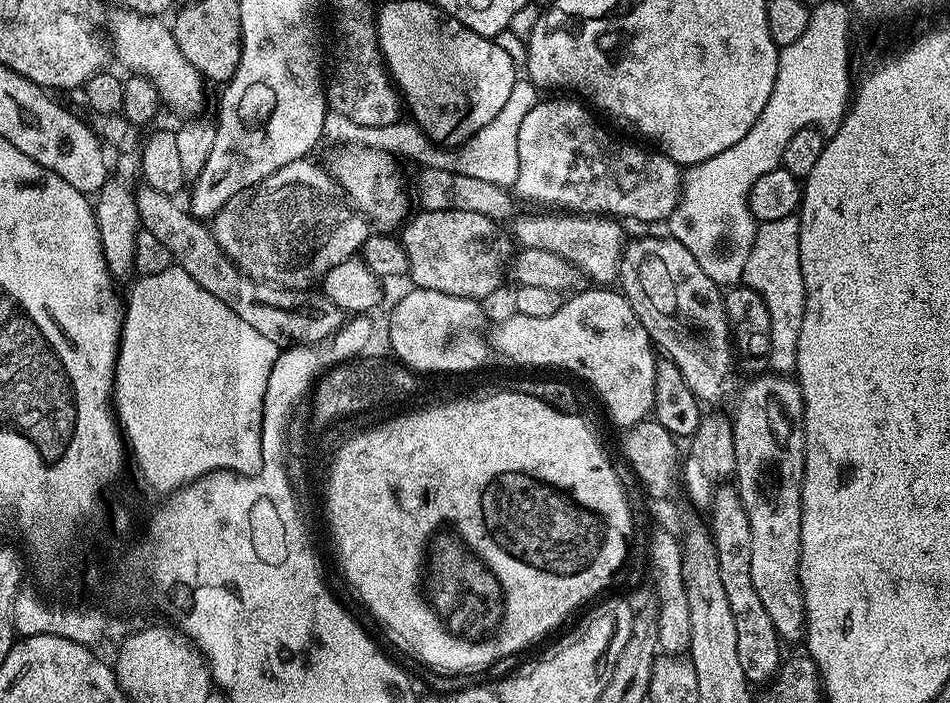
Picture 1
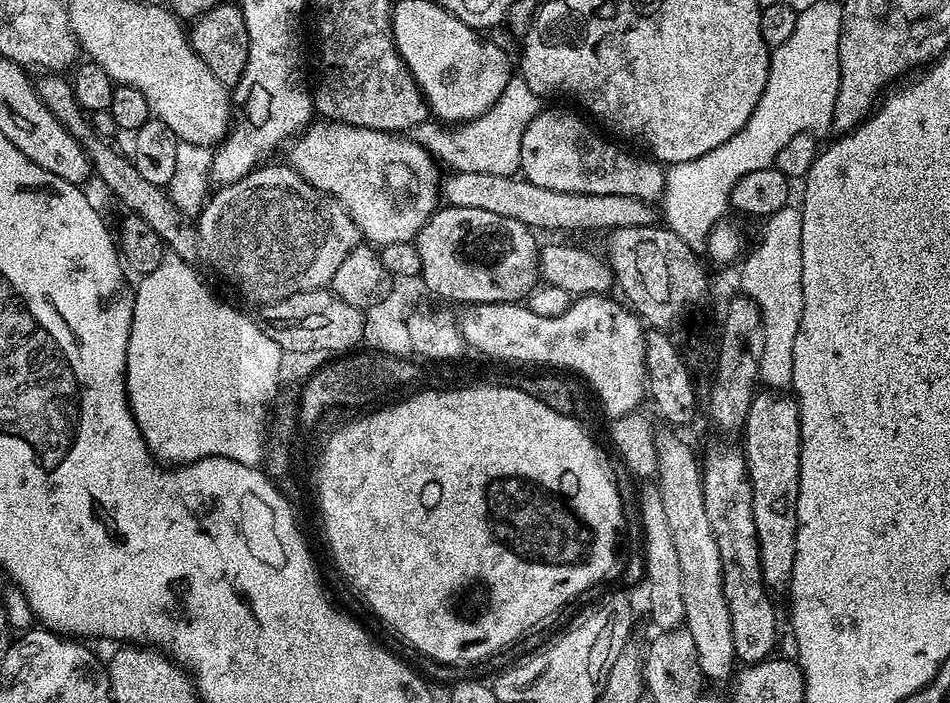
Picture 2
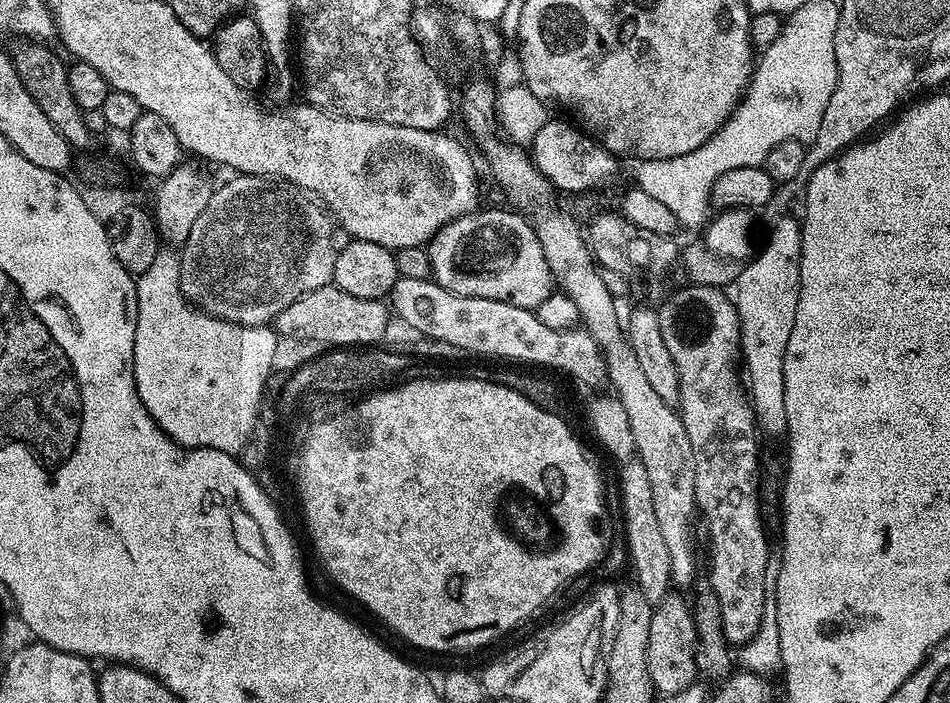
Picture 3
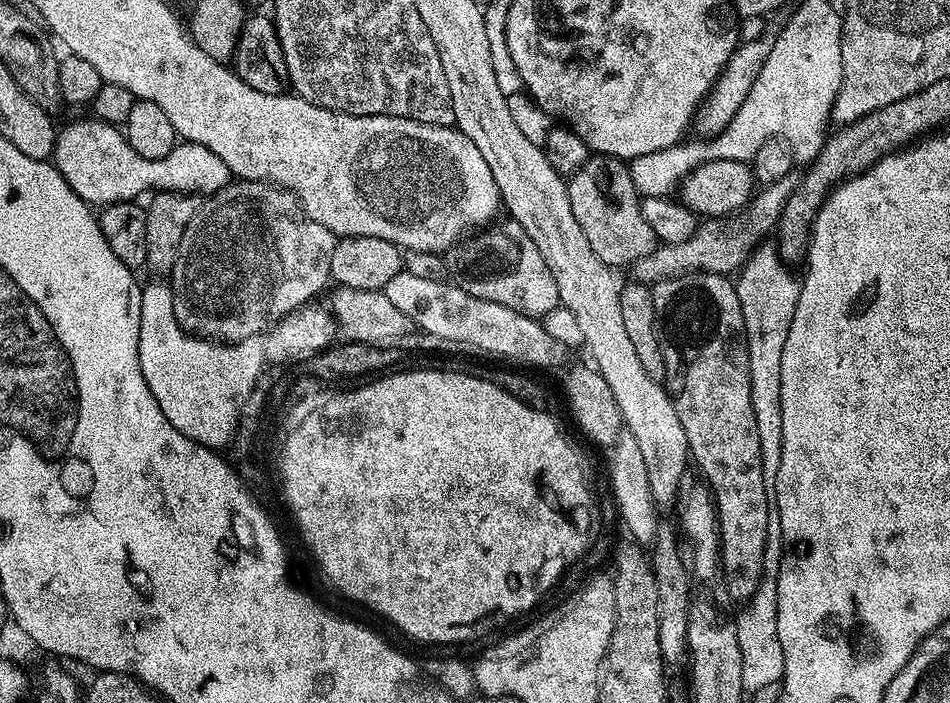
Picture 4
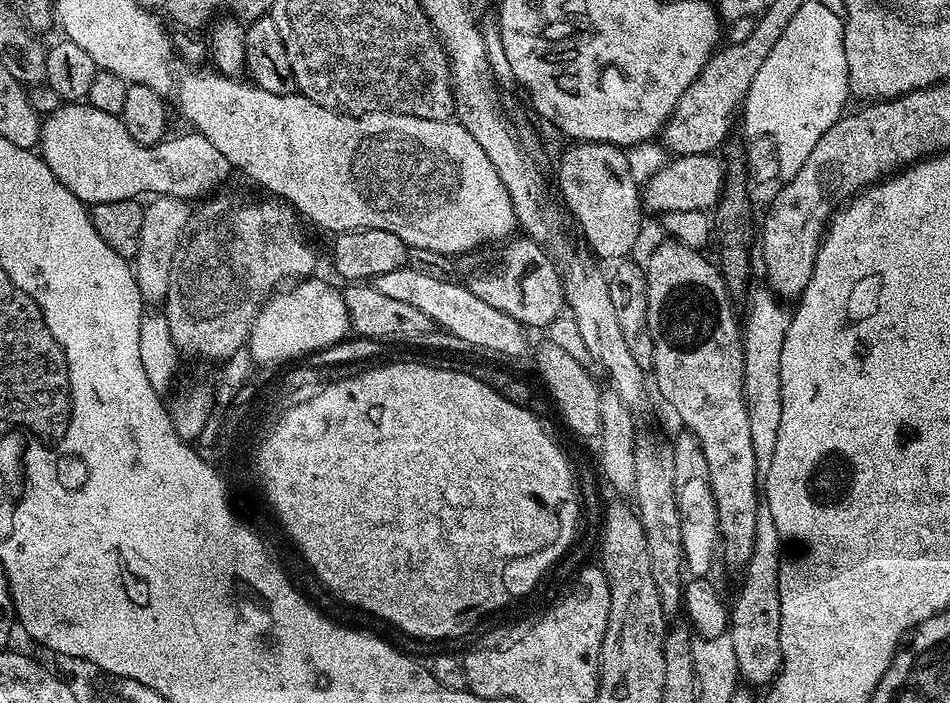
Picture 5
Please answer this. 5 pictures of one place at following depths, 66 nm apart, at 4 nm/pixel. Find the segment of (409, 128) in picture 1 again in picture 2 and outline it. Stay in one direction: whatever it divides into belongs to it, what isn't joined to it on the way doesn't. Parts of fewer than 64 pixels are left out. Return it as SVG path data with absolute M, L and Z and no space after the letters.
M516 74L506 82L506 90L502 90L498 102L494 102L494 106L478 119L453 128L436 122L425 122L411 129L410 136L441 165L449 164L452 172L516 176L520 172L522 134L526 134L526 126L530 126L530 122L541 111L541 96L534 94L534 90L526 86L523 76Z

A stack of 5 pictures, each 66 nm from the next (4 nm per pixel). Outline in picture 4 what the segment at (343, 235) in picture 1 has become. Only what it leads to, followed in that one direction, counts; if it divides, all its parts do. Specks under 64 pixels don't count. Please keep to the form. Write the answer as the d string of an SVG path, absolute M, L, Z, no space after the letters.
M237 179L235 182L228 183L224 189L209 195L197 207L194 218L190 218L190 226L186 226L186 234L182 234L182 246L178 246L178 258L174 262L170 273L172 305L174 306L176 321L187 332L221 342L245 340L251 336L259 337L269 326L276 324L277 321L280 321L289 313L295 312L297 308L307 305L315 299L313 297L318 295L324 287L326 287L325 289L329 287L332 280L330 258L334 254L337 239L338 237L334 233L326 230L326 226L322 226L322 222L314 222L314 218L310 218L304 213L304 207L301 206L299 198L288 189L279 188L278 185L266 180Z

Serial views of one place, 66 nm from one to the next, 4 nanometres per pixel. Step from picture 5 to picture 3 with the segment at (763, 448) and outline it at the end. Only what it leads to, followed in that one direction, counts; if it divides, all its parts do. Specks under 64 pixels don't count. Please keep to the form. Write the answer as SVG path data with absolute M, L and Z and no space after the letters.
M784 214L772 228L764 249L757 251L743 268L739 269L734 281L734 303L740 316L740 346L742 364L748 367L746 384L750 389L752 411L756 413L756 422L761 433L768 436L783 437L788 431L786 422L786 342L790 342L790 330L794 330L794 314L798 314L800 297L800 234L802 224L792 214Z

